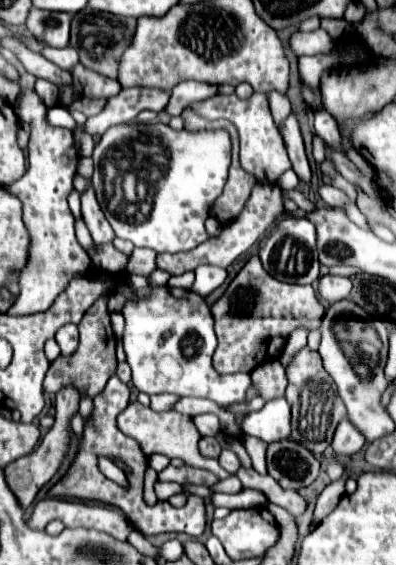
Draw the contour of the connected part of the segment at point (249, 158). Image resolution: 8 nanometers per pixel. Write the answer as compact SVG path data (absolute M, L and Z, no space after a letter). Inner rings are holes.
M215 94L207 100L195 100L191 102L191 108L197 116L205 120L229 120L239 134L241 142L241 166L247 174L251 174L259 184L277 184L279 176L291 168L291 162L285 154L283 138L273 122L273 116L269 112L267 96L265 94L253 94L251 98L239 98L237 94Z

